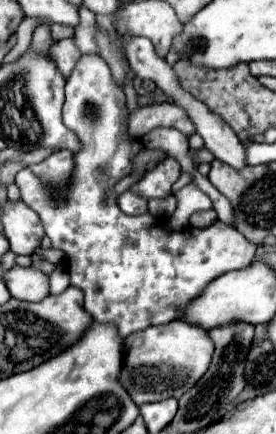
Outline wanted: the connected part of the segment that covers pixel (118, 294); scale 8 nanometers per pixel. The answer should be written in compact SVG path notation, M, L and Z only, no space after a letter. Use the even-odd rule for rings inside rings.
M88 54L82 56L66 82L66 102L64 102L64 124L70 128L78 140L80 150L74 154L74 170L70 182L62 190L62 200L56 198L54 188L42 178L32 174L28 168L16 174L16 184L22 192L22 200L34 212L38 212L46 236L52 240L52 246L66 254L66 266L70 274L70 286L76 286L84 292L84 308L96 322L116 324L122 338L156 326L162 322L172 322L174 318L184 316L186 306L218 276L240 270L252 264L256 256L256 246L248 242L238 230L224 222L214 222L208 228L186 228L180 232L168 230L166 220L152 214L128 216L120 210L116 196L112 194L114 184L132 172L132 158L144 148L136 138L128 136L128 110L122 88L112 80L110 68L102 56Z

